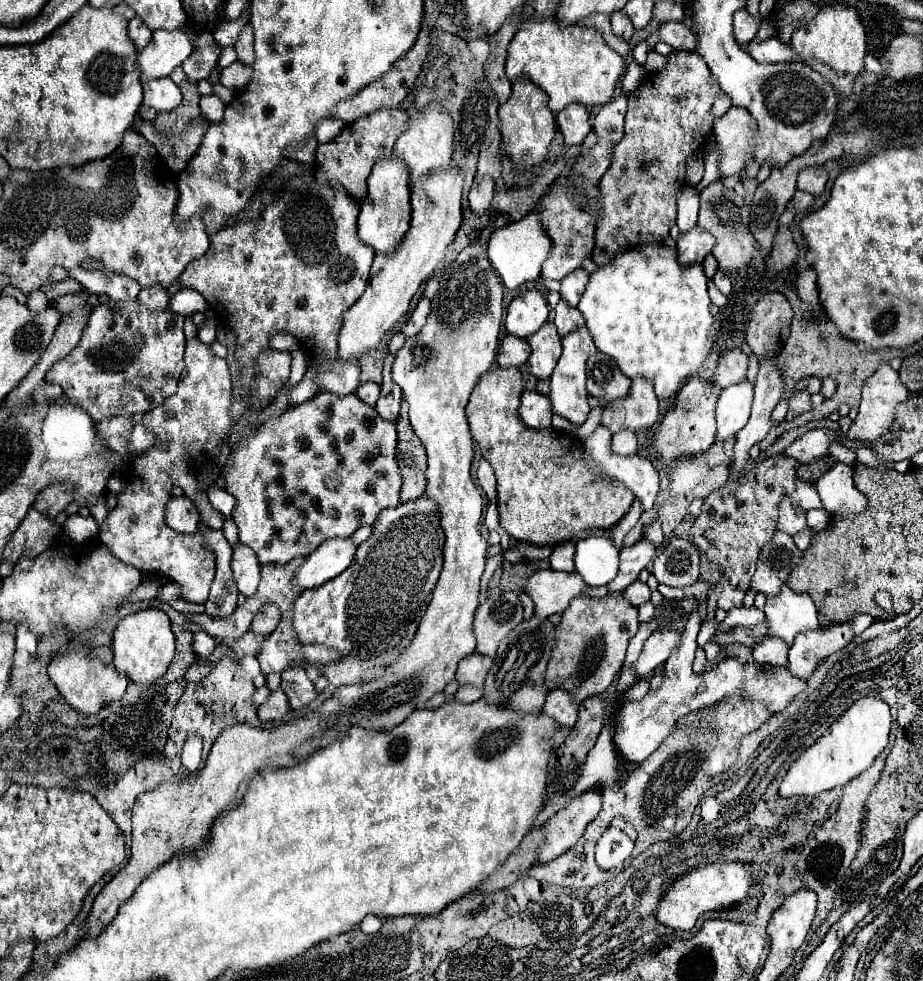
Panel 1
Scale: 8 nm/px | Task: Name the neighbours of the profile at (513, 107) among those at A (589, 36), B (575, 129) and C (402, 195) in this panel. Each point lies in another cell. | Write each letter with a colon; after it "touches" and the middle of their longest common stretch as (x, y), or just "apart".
A: touches (540, 89)
B: touches (556, 122)
C: apart

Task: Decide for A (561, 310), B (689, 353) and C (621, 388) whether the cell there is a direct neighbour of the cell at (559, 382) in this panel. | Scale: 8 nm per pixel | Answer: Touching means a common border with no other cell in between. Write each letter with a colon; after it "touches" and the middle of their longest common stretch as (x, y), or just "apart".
A: touches (572, 329)
B: touches (592, 337)
C: touches (586, 374)

